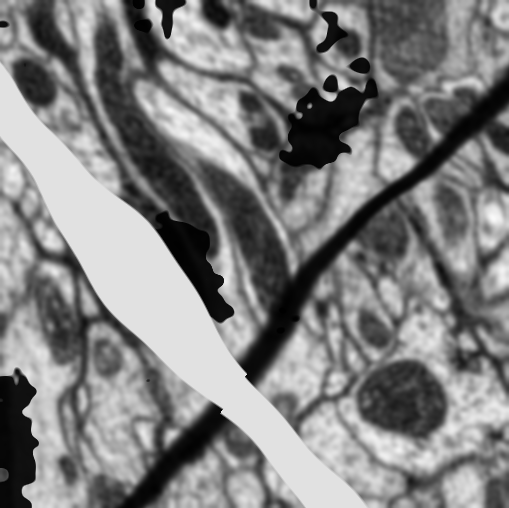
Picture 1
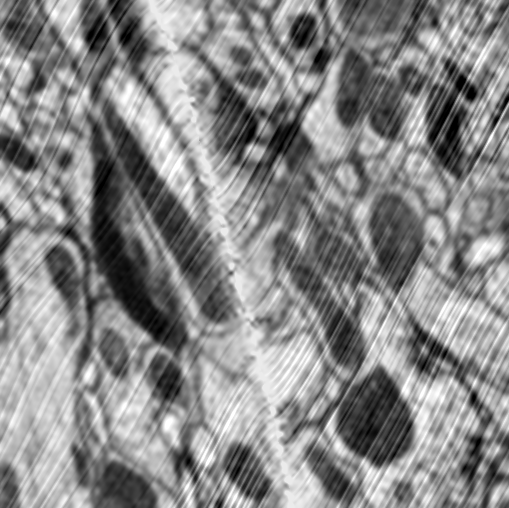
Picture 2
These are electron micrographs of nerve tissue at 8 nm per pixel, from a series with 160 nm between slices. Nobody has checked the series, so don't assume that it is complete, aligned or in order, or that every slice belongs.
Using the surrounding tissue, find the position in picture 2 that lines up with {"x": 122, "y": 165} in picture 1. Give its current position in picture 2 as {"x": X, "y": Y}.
{"x": 98, "y": 195}

